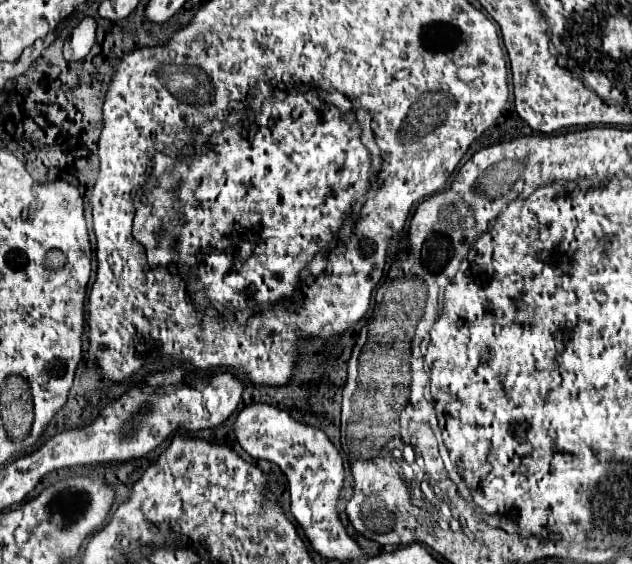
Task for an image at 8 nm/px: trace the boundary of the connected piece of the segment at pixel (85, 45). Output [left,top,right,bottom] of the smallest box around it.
[64,17,98,61]

